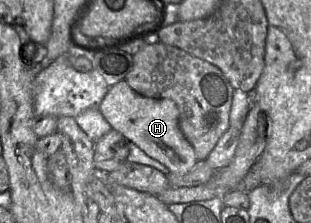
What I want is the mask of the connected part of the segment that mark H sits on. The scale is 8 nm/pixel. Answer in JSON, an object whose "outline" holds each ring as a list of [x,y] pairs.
{"outline":[[[121,80],[109,88],[99,105],[99,110],[112,129],[136,144],[149,157],[166,166],[170,173],[184,175],[196,165],[198,159],[193,146],[179,128],[178,108],[173,100],[142,96],[135,92],[125,80]]]}

